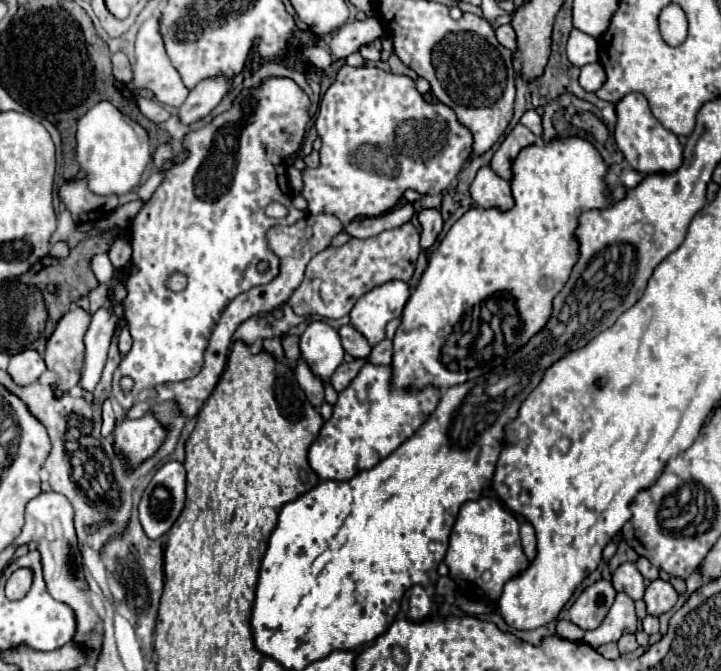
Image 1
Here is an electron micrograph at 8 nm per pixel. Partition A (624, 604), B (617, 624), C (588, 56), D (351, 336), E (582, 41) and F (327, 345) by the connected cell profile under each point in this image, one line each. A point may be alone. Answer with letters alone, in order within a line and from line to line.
A B
C E
D
F

